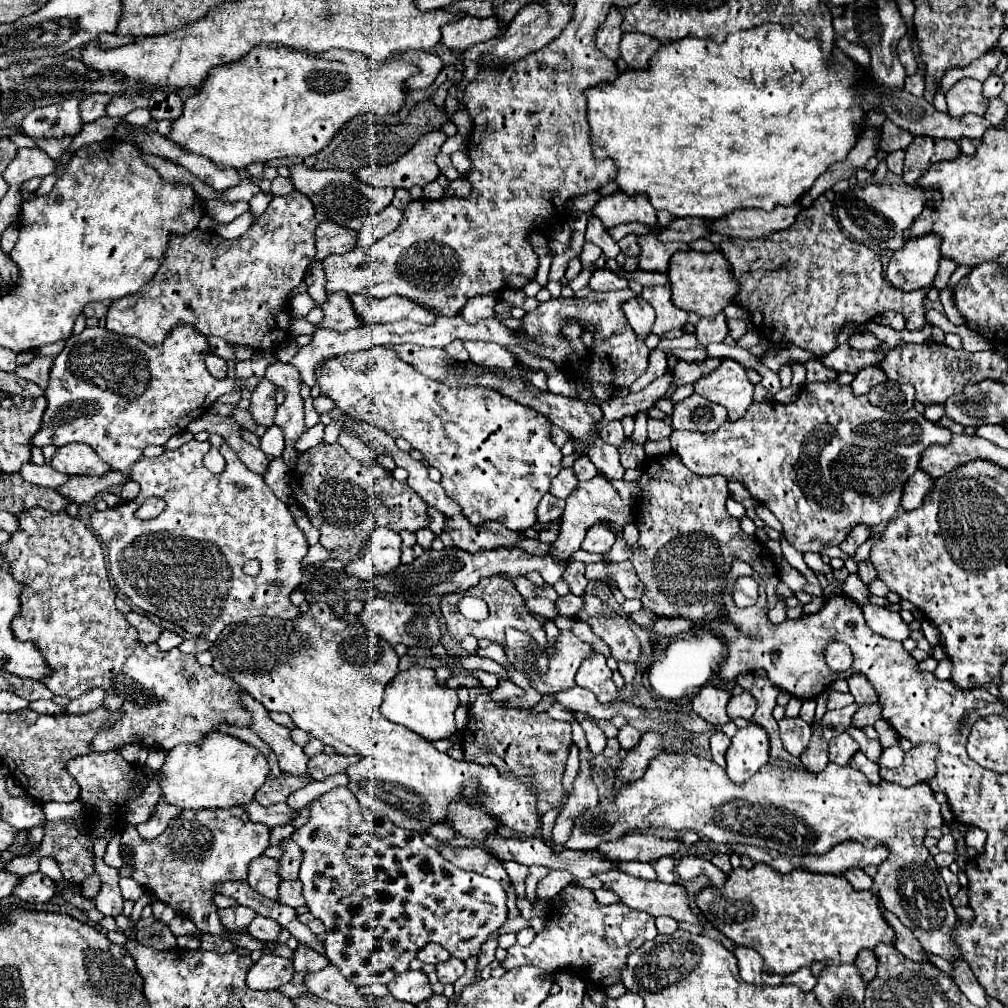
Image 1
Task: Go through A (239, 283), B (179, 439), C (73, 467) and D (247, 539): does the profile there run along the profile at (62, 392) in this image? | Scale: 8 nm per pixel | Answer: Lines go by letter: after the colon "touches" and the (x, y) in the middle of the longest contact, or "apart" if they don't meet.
A: touches (134, 337)
B: touches (172, 435)
C: touches (91, 448)
D: touches (134, 464)

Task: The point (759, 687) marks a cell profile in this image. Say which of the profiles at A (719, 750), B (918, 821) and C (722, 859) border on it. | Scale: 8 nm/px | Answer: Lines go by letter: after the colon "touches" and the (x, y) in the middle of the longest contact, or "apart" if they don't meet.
A: apart
B: touches (788, 761)
C: apart

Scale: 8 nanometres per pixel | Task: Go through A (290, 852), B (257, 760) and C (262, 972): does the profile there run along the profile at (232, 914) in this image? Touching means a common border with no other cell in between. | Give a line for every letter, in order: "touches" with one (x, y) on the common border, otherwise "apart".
A: apart
B: apart
C: apart

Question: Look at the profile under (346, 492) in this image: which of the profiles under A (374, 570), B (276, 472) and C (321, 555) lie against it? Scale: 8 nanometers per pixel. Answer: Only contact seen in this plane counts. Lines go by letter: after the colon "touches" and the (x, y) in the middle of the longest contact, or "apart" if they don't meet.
A: touches (385, 526)
B: touches (290, 486)
C: touches (327, 548)

